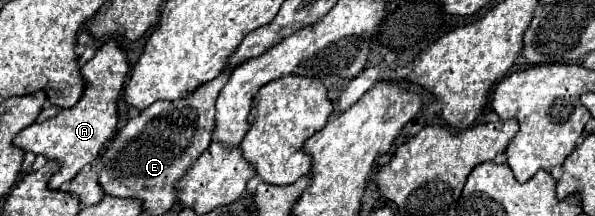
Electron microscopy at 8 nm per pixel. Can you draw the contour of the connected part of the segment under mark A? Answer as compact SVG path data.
M116 39L106 41L96 51L96 55L86 65L82 65L86 87L80 101L70 109L62 109L56 117L50 117L42 123L32 123L30 127L22 129L22 133L18 133L16 145L20 145L24 151L34 151L62 163L60 171L48 183L52 189L60 189L64 183L74 179L74 175L84 165L92 163L100 155L100 151L114 139L120 121L118 99L122 95L128 71L130 63L126 49L120 47Z

